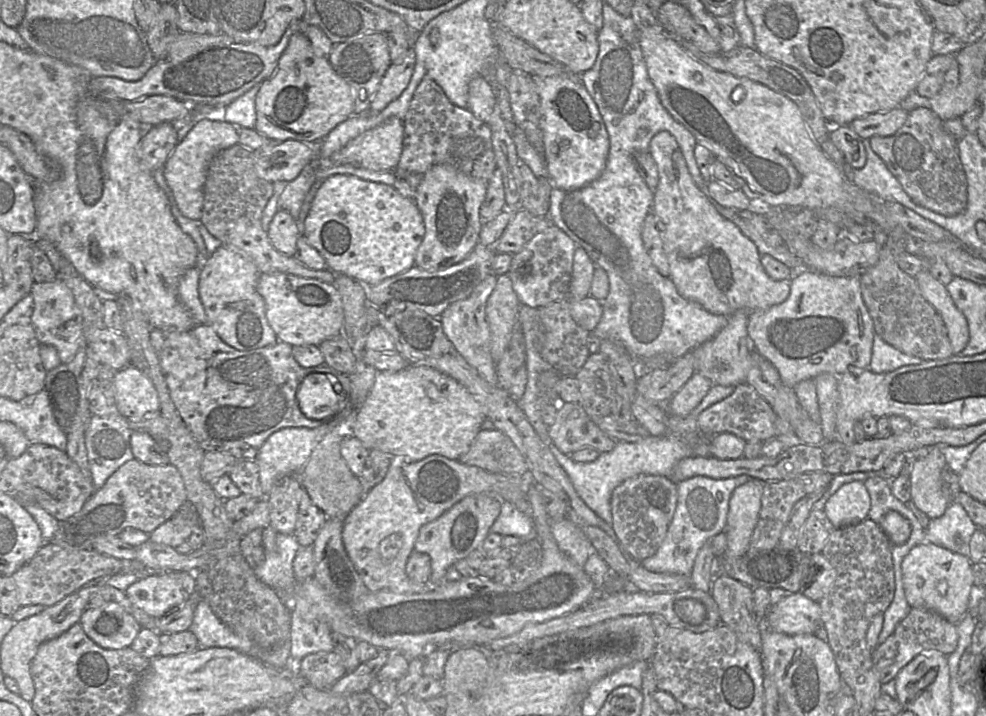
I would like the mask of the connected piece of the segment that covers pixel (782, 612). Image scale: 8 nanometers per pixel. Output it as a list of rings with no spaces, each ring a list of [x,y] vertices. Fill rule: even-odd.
[[[798,592],[772,605],[764,621],[770,629],[778,633],[814,634],[820,626],[820,615],[818,602]]]

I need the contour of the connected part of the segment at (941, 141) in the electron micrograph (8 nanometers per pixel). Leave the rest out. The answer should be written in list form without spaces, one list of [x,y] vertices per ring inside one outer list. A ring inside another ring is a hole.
[[[916,108],[908,113],[905,124],[892,136],[873,136],[871,149],[886,164],[912,201],[944,216],[955,216],[967,206],[967,179],[959,157],[958,140],[944,130],[944,122],[930,108]]]

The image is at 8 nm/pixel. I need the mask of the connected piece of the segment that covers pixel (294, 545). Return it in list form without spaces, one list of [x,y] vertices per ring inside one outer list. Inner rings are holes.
[[[278,533],[276,535],[276,549],[272,552],[265,553],[265,560],[262,564],[254,569],[257,578],[265,585],[274,589],[279,597],[284,600],[287,605],[287,598],[291,596],[292,589],[296,583],[293,573],[293,561],[297,552],[303,548],[297,541],[294,534]]]

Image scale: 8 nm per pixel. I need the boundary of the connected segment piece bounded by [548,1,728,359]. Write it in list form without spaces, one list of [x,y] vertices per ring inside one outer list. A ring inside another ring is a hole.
[[[604,1],[603,4],[603,26],[598,31],[598,44],[599,44],[599,53],[597,56],[597,59],[595,61],[594,66],[581,74],[581,84],[586,88],[588,93],[591,95],[593,100],[595,101],[599,112],[603,118],[603,121],[605,123],[607,132],[609,134],[609,141],[610,141],[610,149],[609,149],[609,155],[607,159],[607,164],[604,172],[602,175],[596,179],[595,181],[591,182],[590,184],[576,190],[562,190],[559,188],[554,187],[551,191],[549,202],[550,207],[548,210],[548,217],[552,221],[553,224],[555,224],[557,227],[559,227],[563,232],[565,232],[576,244],[576,246],[582,247],[584,250],[586,250],[587,254],[591,258],[592,262],[596,265],[599,265],[602,267],[608,275],[609,278],[609,292],[607,296],[602,300],[602,316],[598,324],[596,325],[595,329],[592,331],[592,338],[594,342],[597,342],[599,340],[603,339],[611,339],[611,340],[617,340],[621,342],[627,350],[634,356],[636,359],[639,358],[648,358],[655,355],[668,355],[669,357],[673,357],[673,359],[678,359],[682,356],[684,356],[687,352],[691,351],[695,347],[701,345],[702,343],[706,342],[707,340],[714,337],[719,331],[721,331],[728,322],[728,317],[723,315],[716,315],[713,313],[710,313],[706,309],[704,309],[702,306],[700,306],[698,303],[688,300],[681,296],[674,283],[669,277],[665,277],[661,275],[656,267],[653,265],[651,258],[649,257],[649,254],[647,253],[643,240],[642,240],[642,226],[645,220],[645,217],[651,212],[652,204],[653,204],[653,191],[648,187],[648,185],[645,183],[643,178],[638,173],[634,160],[633,160],[633,154],[637,151],[649,151],[649,144],[653,136],[655,136],[660,131],[667,131],[670,134],[674,136],[676,139],[683,156],[685,158],[688,170],[692,176],[693,181],[699,187],[705,194],[709,196],[709,193],[707,191],[708,182],[705,181],[700,173],[700,170],[697,166],[696,159],[695,159],[695,147],[697,145],[697,140],[695,136],[681,123],[676,121],[672,115],[666,110],[666,108],[662,105],[661,100],[659,98],[659,95],[657,93],[657,90],[652,83],[648,71],[646,62],[641,50],[641,46],[639,43],[639,29],[637,28],[637,25],[633,21],[632,17],[625,17],[619,14],[617,11],[615,11],[609,4],[607,4]],[[639,129],[646,130],[646,135],[642,138],[639,138],[637,135],[637,132]]]

